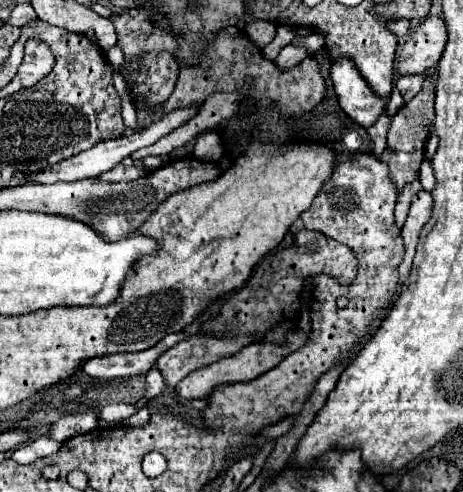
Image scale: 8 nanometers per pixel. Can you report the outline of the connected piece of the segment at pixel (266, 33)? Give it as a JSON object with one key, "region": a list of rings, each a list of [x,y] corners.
{"region":[[[254,21],[252,25],[246,25],[244,31],[262,49],[262,47],[266,47],[274,39],[276,25],[270,23],[270,21]]]}

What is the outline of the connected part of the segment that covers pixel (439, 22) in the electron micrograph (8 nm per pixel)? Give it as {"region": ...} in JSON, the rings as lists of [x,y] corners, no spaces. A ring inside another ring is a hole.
{"region":[[[438,15],[424,19],[398,53],[398,75],[424,75],[430,67],[438,63],[444,45],[444,19]]]}

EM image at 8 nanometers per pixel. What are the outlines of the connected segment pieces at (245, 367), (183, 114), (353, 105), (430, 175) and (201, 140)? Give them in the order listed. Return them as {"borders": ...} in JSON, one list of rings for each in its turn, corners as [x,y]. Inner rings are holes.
{"borders":[[[[294,331],[294,333],[288,335],[288,341],[286,341],[282,347],[272,345],[272,343],[252,343],[252,345],[240,349],[238,353],[234,353],[234,355],[230,355],[230,357],[224,357],[224,359],[212,363],[212,365],[206,365],[206,367],[202,367],[202,369],[192,371],[192,373],[188,375],[188,379],[182,379],[182,381],[178,383],[178,395],[180,395],[182,399],[188,399],[188,401],[192,401],[192,399],[206,399],[206,397],[208,397],[216,387],[220,387],[220,385],[226,385],[226,383],[232,385],[232,383],[246,383],[246,381],[252,381],[252,379],[260,377],[264,371],[274,369],[274,367],[280,363],[280,359],[286,357],[290,351],[300,349],[300,347],[306,343],[306,339],[308,339],[308,337],[306,337],[302,331]]],[[[178,109],[178,111],[170,113],[170,115],[166,115],[166,117],[164,117],[162,121],[158,121],[156,125],[150,125],[150,127],[142,129],[140,133],[132,133],[130,137],[118,137],[118,139],[110,139],[110,141],[100,141],[100,145],[94,145],[94,147],[88,149],[88,151],[82,151],[82,153],[78,153],[78,155],[74,155],[74,157],[70,157],[70,159],[64,159],[64,161],[52,165],[50,169],[44,169],[44,171],[40,171],[40,173],[34,173],[30,179],[32,179],[34,183],[56,183],[56,181],[78,181],[78,179],[96,177],[96,175],[104,173],[106,169],[112,169],[112,165],[120,163],[126,155],[134,153],[136,149],[148,147],[148,145],[152,145],[154,141],[158,141],[162,135],[166,135],[166,133],[170,133],[172,129],[184,125],[184,123],[190,121],[196,113],[198,113],[198,109]]],[[[346,57],[334,61],[330,75],[342,111],[362,127],[374,125],[386,105],[380,97],[374,95],[354,63]]],[[[424,159],[422,163],[422,169],[420,169],[420,183],[426,191],[432,191],[436,187],[436,179],[434,179],[434,169],[430,165],[428,159]]],[[[204,133],[196,139],[194,145],[194,157],[200,161],[208,161],[208,163],[218,163],[222,157],[222,141],[218,133]]]]}

